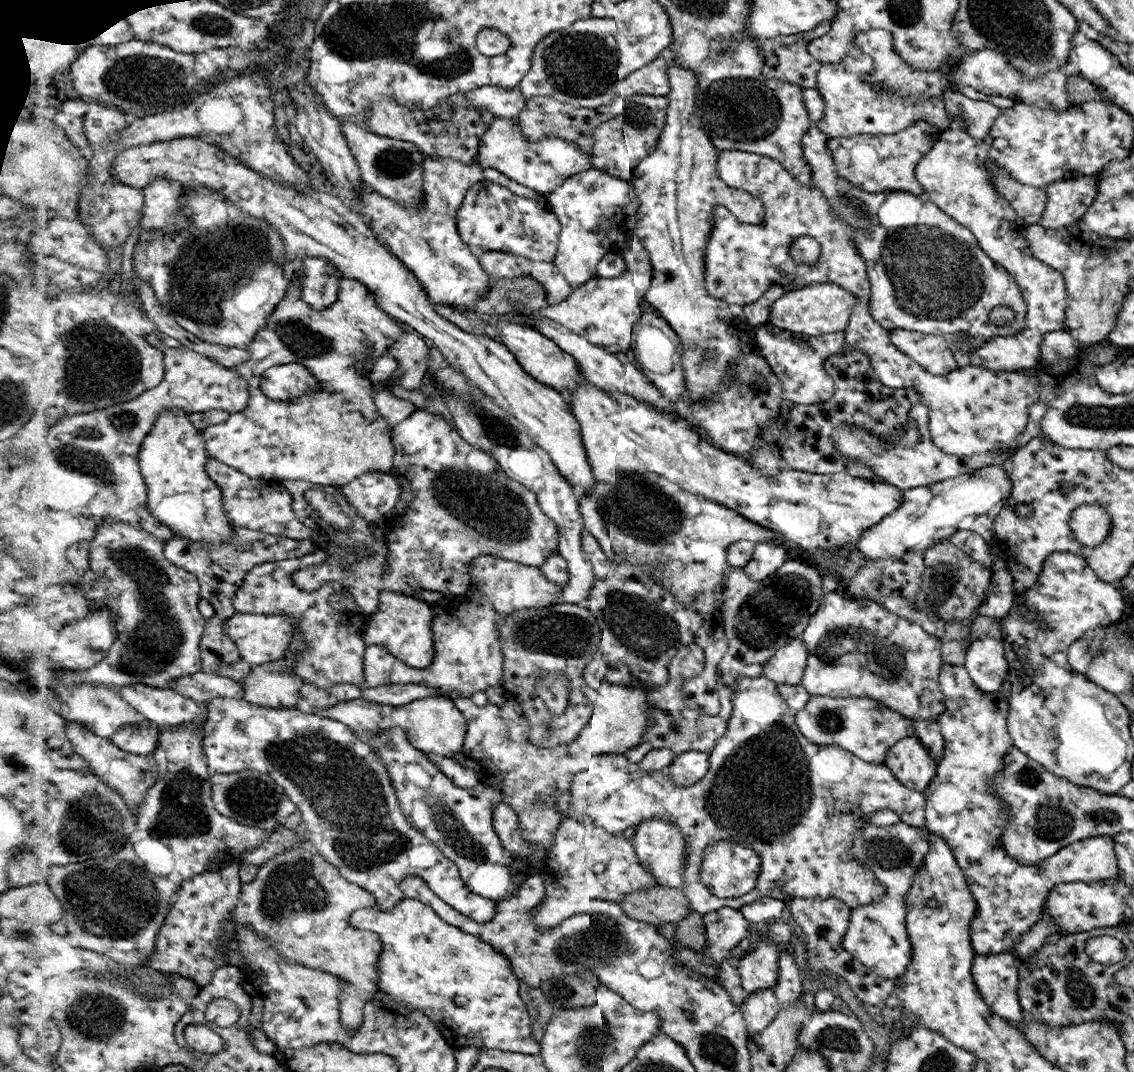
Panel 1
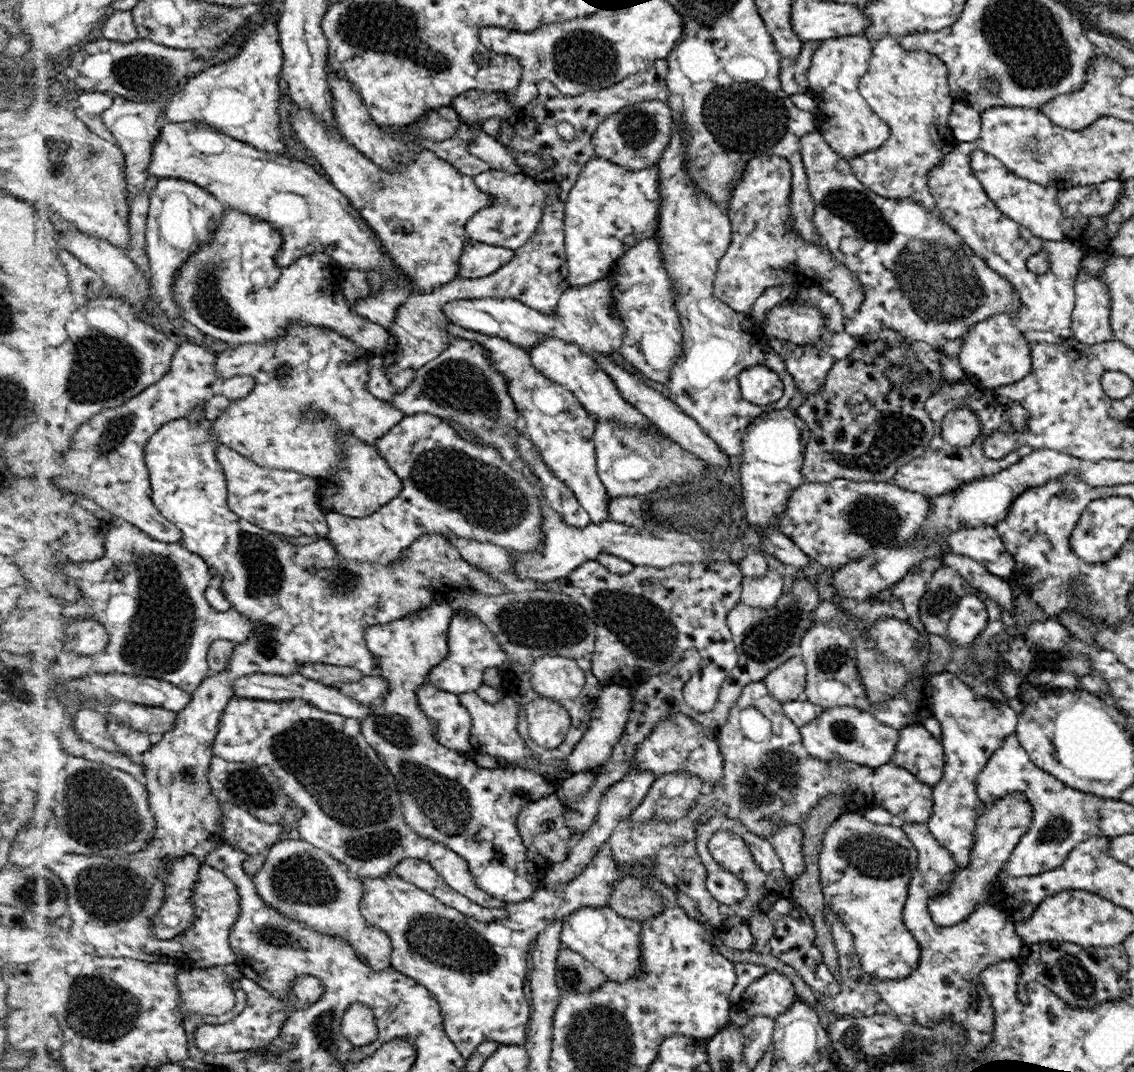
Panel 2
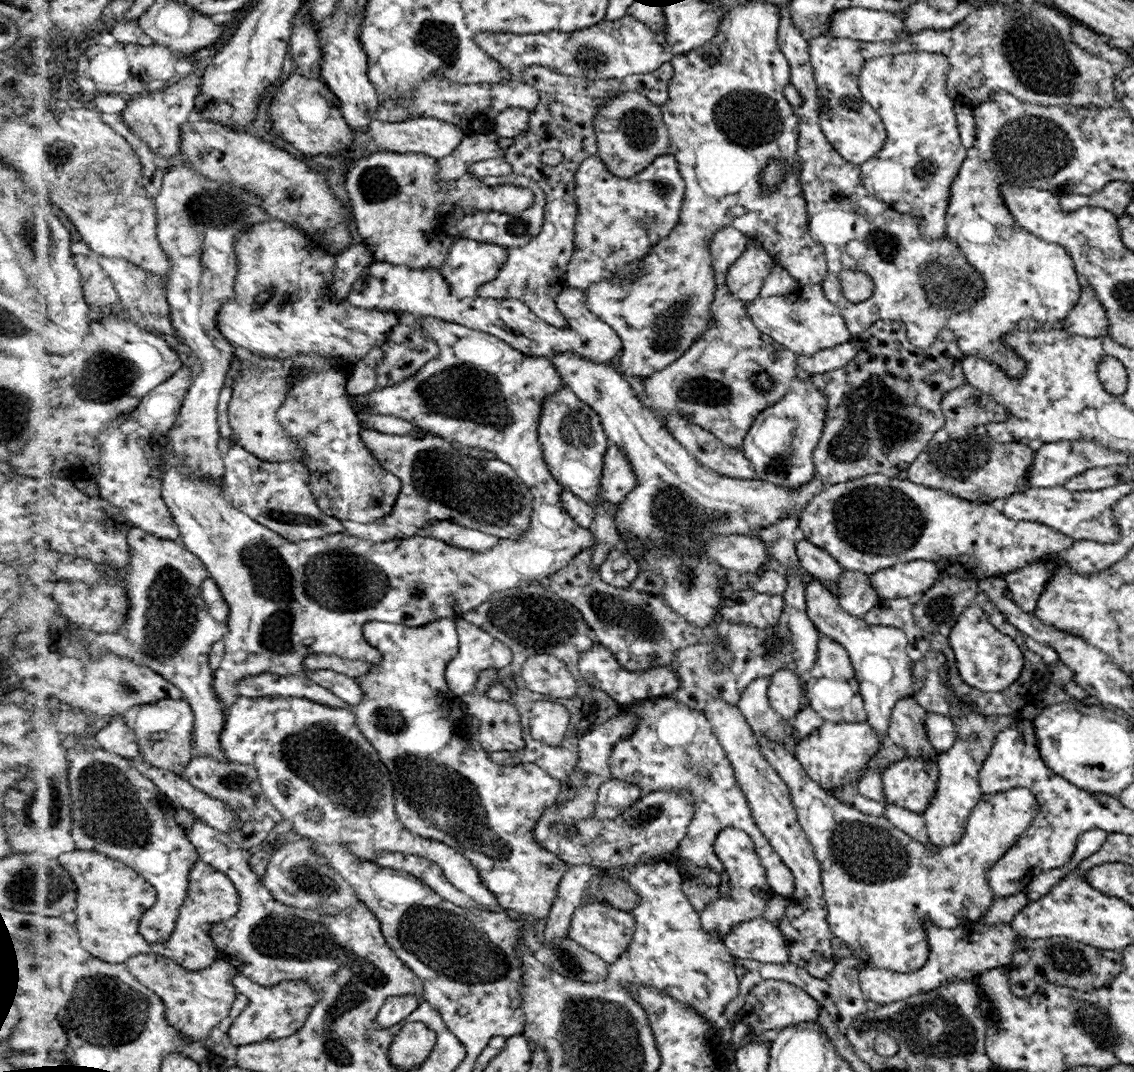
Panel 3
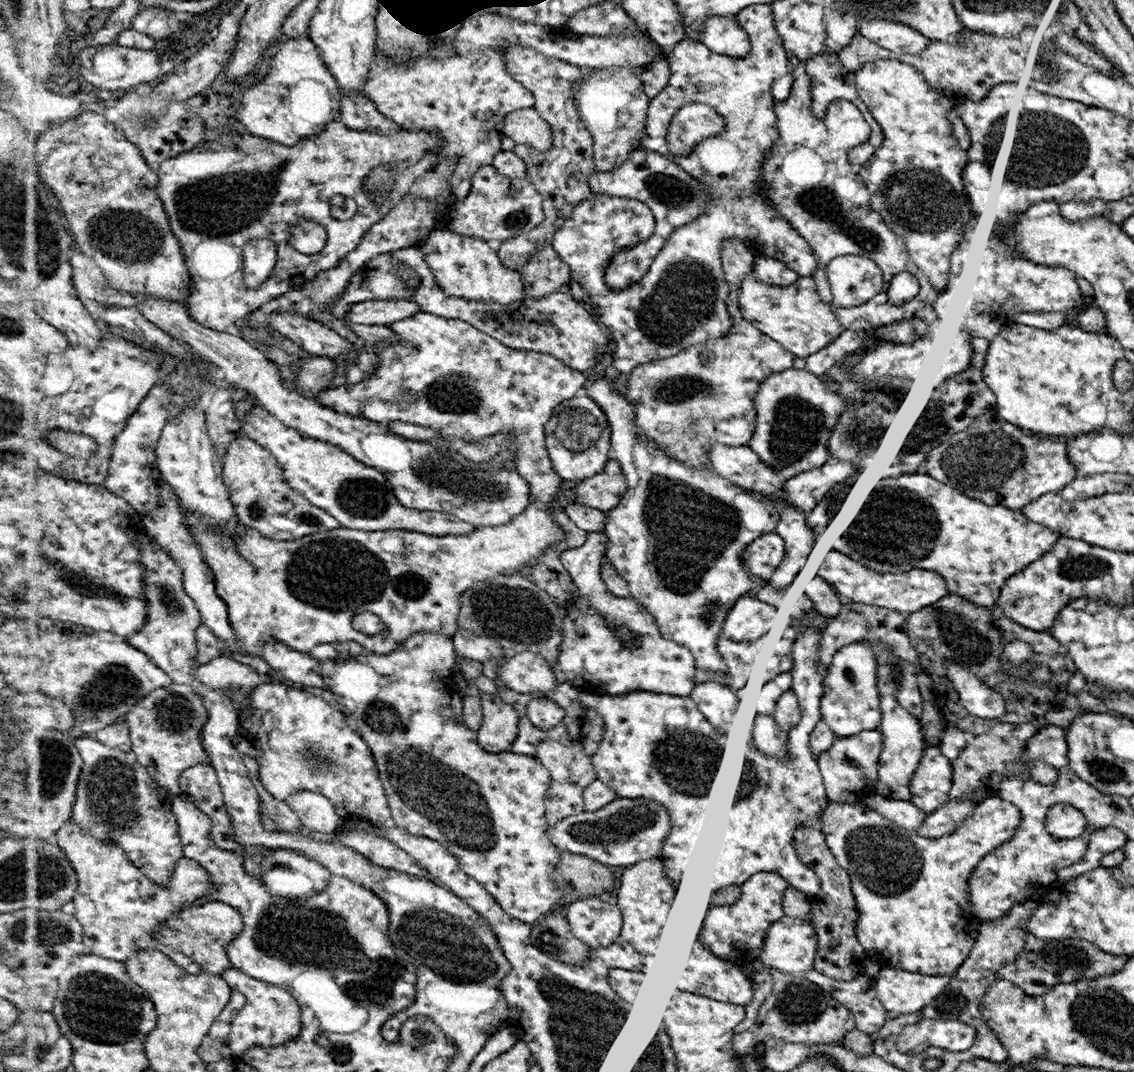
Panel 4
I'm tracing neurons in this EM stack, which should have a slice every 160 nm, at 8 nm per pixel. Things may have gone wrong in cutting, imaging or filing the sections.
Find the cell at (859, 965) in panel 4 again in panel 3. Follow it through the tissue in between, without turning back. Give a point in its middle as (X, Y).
(805, 928)

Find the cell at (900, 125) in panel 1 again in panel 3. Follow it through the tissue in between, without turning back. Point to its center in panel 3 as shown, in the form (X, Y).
(856, 129)

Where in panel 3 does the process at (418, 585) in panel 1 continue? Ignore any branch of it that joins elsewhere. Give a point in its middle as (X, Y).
(441, 482)

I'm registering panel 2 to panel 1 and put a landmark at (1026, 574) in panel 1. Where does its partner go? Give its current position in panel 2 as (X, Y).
(1026, 581)

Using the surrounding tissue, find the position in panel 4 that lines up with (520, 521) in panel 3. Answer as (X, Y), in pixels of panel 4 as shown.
(510, 517)

